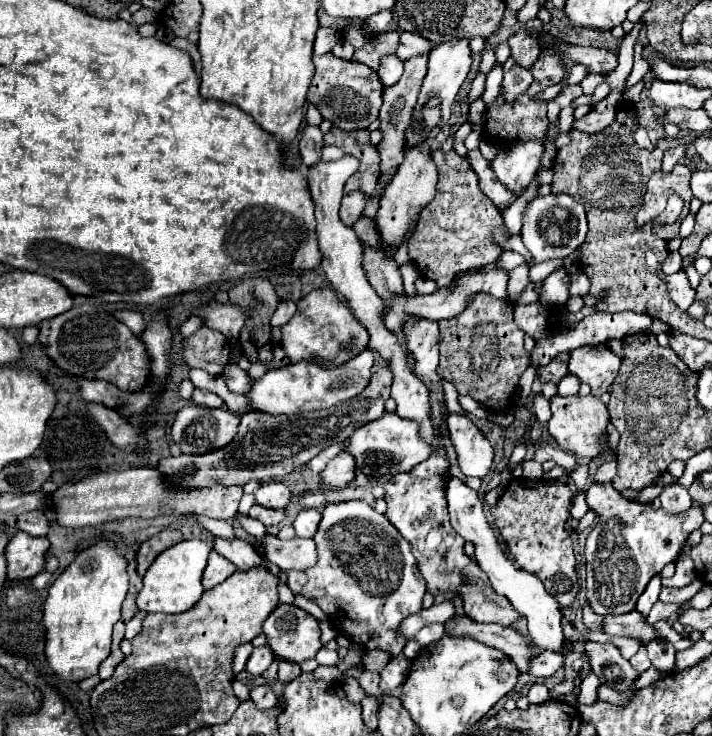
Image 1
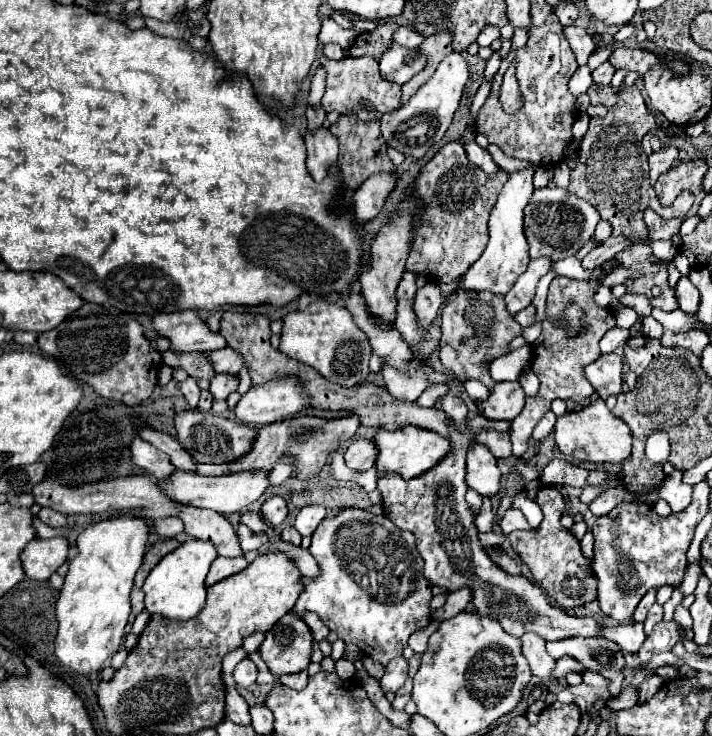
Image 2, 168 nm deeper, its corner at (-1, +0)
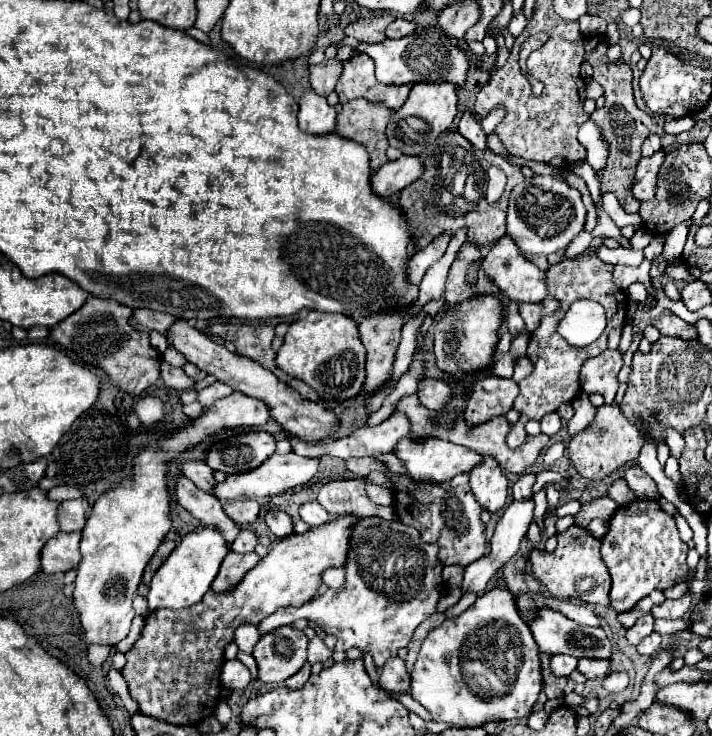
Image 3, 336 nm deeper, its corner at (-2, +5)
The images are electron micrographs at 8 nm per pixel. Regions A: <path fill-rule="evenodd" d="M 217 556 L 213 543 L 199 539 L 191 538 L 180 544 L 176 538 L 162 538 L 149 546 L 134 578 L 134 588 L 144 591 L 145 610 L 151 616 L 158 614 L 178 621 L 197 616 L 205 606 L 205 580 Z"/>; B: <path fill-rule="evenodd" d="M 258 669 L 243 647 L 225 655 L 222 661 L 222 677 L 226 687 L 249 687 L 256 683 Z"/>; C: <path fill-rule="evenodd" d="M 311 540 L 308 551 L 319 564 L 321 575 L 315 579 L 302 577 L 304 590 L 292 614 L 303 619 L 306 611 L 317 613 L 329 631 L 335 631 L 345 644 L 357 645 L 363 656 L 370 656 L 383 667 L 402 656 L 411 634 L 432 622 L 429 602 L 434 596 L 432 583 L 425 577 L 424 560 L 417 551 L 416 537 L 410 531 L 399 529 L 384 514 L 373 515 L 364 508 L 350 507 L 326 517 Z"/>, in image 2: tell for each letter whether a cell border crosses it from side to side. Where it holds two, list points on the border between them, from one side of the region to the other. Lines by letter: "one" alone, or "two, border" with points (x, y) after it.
A: two, border (180, 544), (171, 550), (148, 573), (142, 588)
B: two, border (247, 656), (233, 668), (231, 675), (236, 685)
C: one

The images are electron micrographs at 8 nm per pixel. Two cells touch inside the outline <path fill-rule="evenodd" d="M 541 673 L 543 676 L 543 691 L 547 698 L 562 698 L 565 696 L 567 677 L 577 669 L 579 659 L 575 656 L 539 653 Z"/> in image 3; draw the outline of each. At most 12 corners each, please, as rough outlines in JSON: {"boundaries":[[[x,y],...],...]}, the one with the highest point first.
{"boundaries":[[[539,653],[547,698],[565,696],[567,677],[549,670],[551,654]],[[565,654],[551,655],[549,670],[568,677],[579,659]]]}

